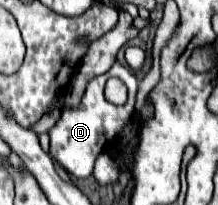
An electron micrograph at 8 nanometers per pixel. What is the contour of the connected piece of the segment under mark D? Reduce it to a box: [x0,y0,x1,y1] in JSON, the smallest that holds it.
[49,61,137,179]

